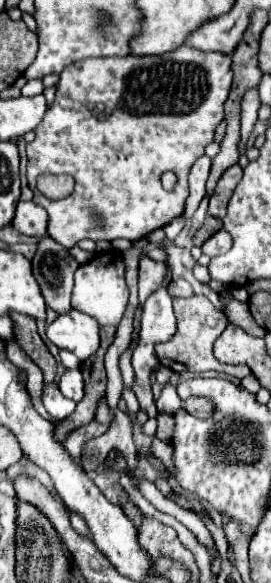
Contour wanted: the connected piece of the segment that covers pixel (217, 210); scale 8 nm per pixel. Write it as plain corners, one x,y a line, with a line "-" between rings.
232,165
230,169
226,169
226,173
220,177
216,189
214,189
214,195
210,197
210,207
208,207
208,213
216,219
224,219
226,217
226,205
236,189
236,185
240,183
242,179
242,167
240,165

